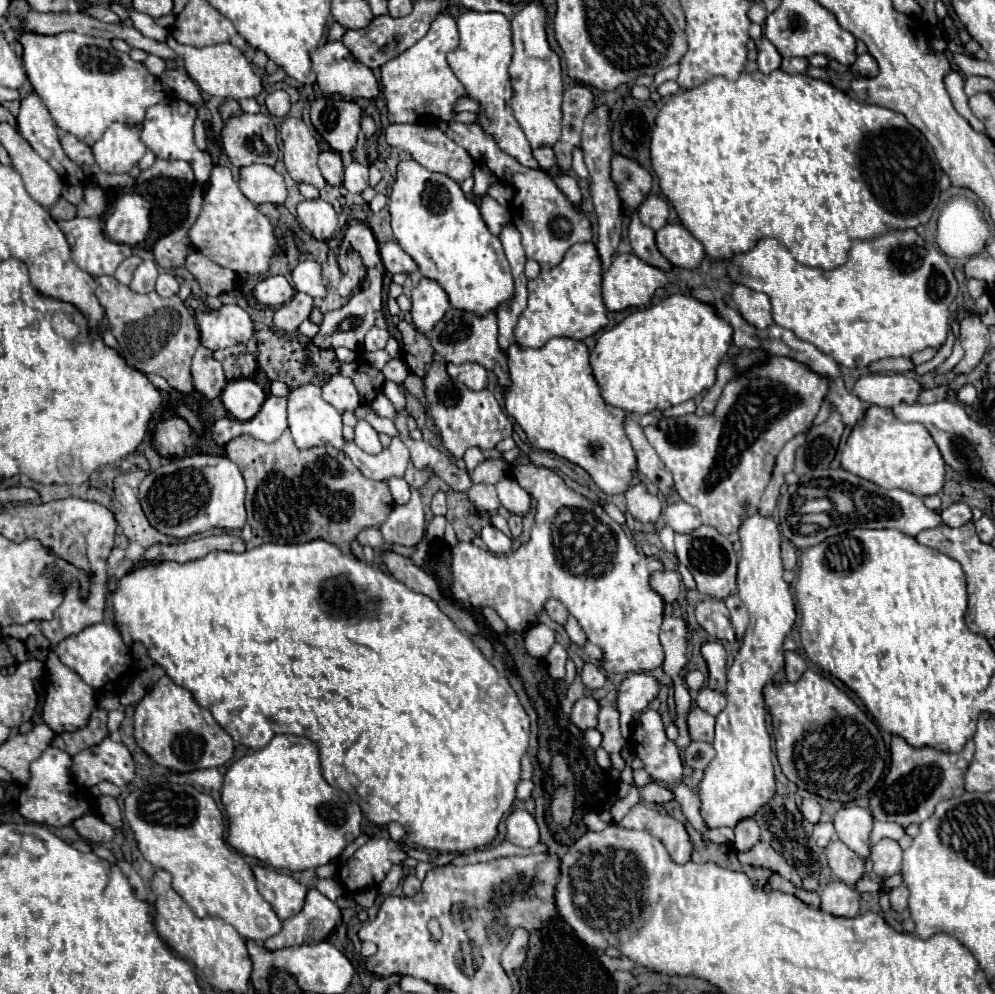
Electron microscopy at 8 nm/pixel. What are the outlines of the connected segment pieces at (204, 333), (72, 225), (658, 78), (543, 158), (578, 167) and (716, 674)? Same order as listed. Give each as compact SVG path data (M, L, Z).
M223 304L219 310L203 312L197 322L201 330L201 344L209 350L247 342L255 332L255 322L247 310L237 304Z
M73 218L57 222L71 246L73 262L91 276L111 276L117 266L129 258L131 246L109 240L99 218Z
M671 64L671 66L663 68L663 70L659 70L659 72L655 74L655 82L653 82L651 90L655 90L655 88L657 88L661 82L665 82L665 80L677 80L677 76L679 76L679 64Z
M549 146L547 150L539 150L539 152L535 150L535 152L533 152L533 158L539 162L541 170L545 170L545 172L547 172L547 170L553 166L553 162L555 162L555 156L553 156L553 148L551 148L551 146Z
M575 148L575 150L573 150L573 170L575 170L575 174L577 174L579 178L585 178L585 180L587 180L587 186L591 186L591 176L589 176L587 166L585 166L585 162L583 162L583 152L581 152L581 148Z
M719 640L715 642L705 642L703 648L701 648L701 654L707 662L707 668L709 668L709 688L713 690L719 690L719 692L725 692L725 672L727 672L727 654L725 654L725 648Z

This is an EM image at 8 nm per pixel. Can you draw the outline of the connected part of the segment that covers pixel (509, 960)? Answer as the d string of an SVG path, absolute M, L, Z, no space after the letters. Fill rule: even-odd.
M515 928L515 932L501 956L501 964L507 970L507 974L511 974L515 968L519 968L525 962L527 950L529 950L529 932L525 928Z

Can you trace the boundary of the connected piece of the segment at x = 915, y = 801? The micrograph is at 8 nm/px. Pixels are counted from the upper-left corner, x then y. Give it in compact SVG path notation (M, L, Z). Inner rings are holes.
M893 736L891 740L891 768L885 776L885 784L877 788L871 796L871 814L875 820L889 820L901 826L921 824L931 816L935 806L941 800L949 800L951 796L961 796L963 776L969 768L975 754L975 742L967 740L961 752L945 752L933 746L911 746L901 736Z

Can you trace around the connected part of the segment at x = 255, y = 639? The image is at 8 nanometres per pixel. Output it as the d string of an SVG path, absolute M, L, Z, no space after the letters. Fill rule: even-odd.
M311 540L303 544L261 544L243 554L235 552L209 552L203 558L189 560L185 564L163 560L135 566L123 578L117 588L107 594L113 608L113 622L125 626L133 642L141 642L147 648L147 656L159 664L167 676L193 692L199 706L209 708L219 726L239 744L259 750L271 742L275 734L299 734L317 744L321 756L323 778L345 790L351 800L357 800L363 814L377 826L399 822L411 842L445 852L465 852L489 844L497 836L499 820L511 810L515 800L515 786L519 782L521 758L529 746L529 716L523 710L515 690L507 677L495 670L495 666L479 652L471 636L457 630L453 620L425 594L407 588L395 580L389 572L377 566L361 562L353 554L343 554L335 544L327 540ZM491 686L503 686L505 694L495 704L489 696Z

